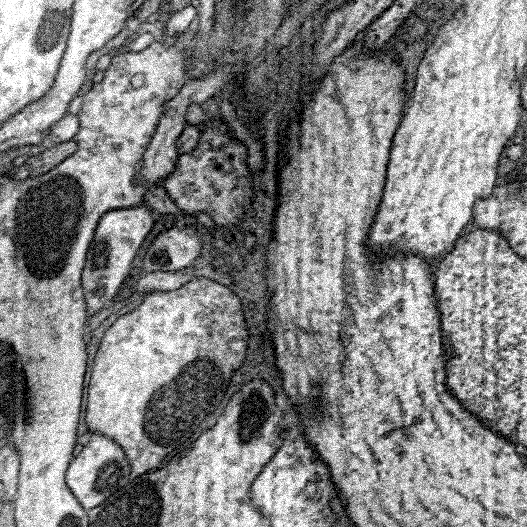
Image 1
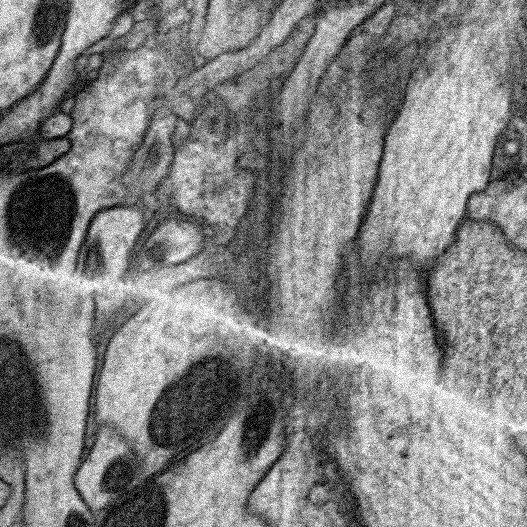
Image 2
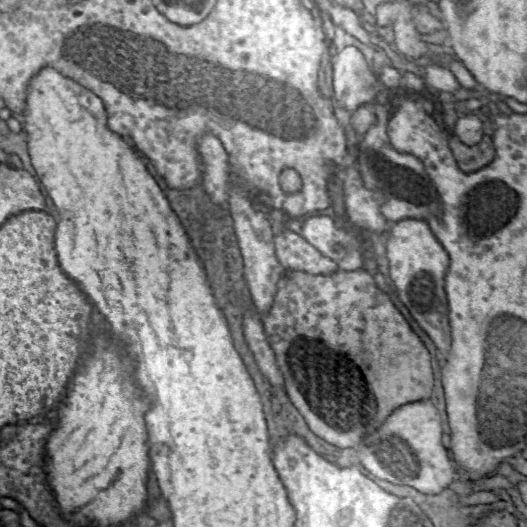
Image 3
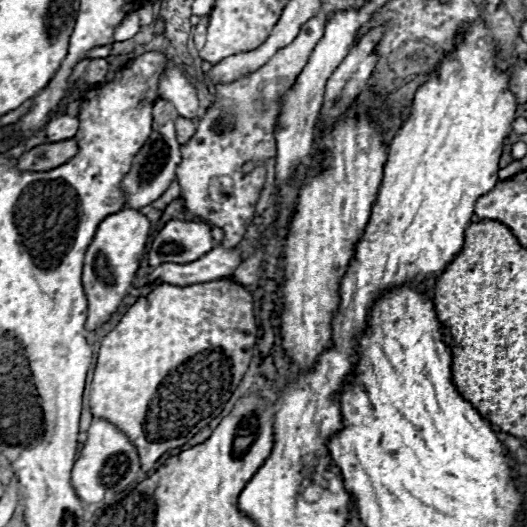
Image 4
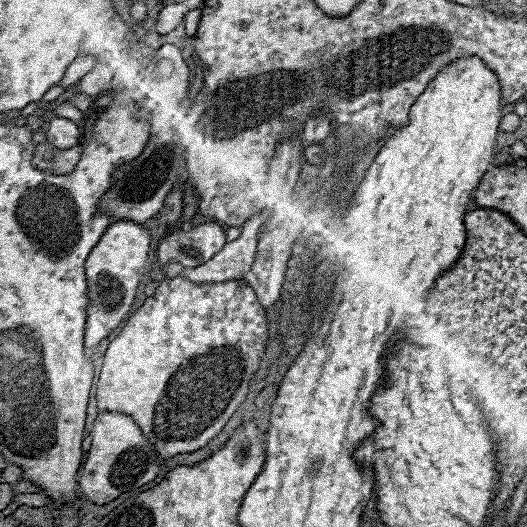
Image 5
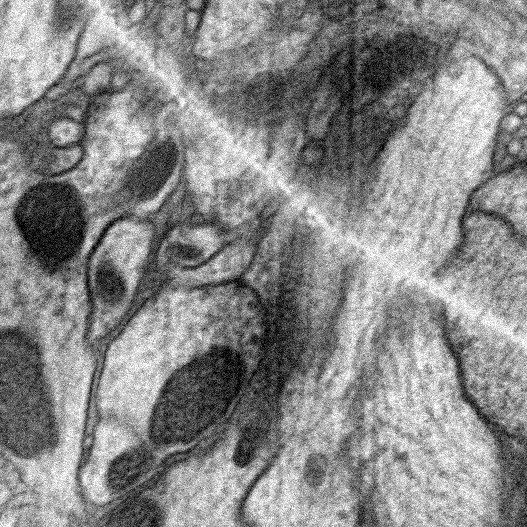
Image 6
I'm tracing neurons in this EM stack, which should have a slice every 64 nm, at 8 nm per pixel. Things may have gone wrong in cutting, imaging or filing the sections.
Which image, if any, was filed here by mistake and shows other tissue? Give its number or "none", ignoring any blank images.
none

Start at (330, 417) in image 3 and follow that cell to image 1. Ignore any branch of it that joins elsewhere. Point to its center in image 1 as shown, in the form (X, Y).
(160, 371)

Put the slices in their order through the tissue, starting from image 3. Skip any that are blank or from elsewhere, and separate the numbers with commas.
3, 5, 6, 4, 2, 1

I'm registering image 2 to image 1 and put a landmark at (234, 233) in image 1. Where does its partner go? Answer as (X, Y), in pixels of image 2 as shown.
(227, 231)

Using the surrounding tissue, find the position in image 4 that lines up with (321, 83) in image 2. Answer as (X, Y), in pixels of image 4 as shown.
(328, 85)

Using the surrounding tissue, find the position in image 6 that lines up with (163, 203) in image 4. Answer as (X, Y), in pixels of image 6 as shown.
(169, 208)

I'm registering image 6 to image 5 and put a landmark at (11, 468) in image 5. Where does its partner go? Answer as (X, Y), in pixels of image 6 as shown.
(12, 468)

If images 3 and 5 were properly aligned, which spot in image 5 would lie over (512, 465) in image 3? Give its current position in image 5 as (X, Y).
(19, 470)

